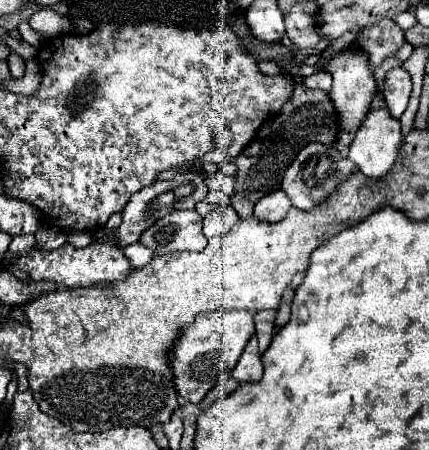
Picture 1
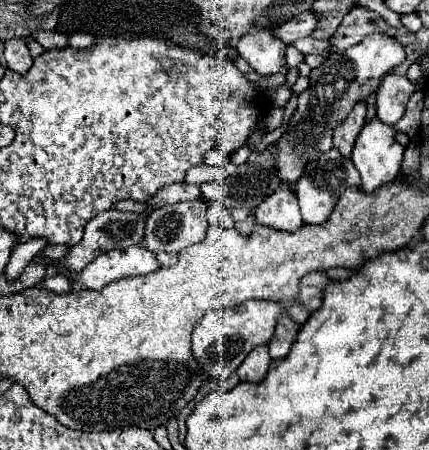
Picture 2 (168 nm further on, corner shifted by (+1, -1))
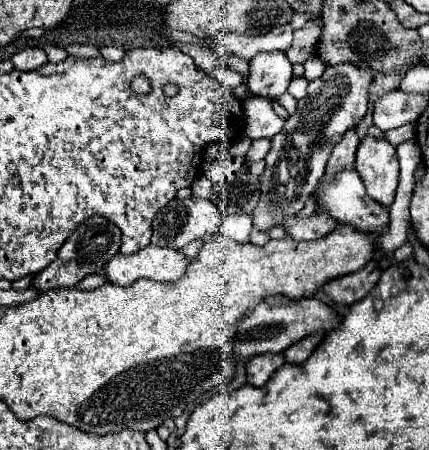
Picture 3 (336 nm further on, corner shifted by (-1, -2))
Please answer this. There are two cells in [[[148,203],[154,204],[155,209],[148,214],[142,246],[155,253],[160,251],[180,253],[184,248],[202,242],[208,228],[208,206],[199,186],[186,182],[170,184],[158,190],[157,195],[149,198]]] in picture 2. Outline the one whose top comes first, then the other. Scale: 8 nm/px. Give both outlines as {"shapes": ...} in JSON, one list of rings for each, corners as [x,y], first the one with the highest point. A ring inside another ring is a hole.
{"shapes":[[[[186,182],[170,184],[165,188],[158,190],[157,195],[149,198],[148,203],[154,204],[155,209],[166,204],[191,201],[196,198],[202,197],[201,189],[199,186],[186,184]]],[[[203,197],[191,201],[166,204],[166,206],[153,209],[148,214],[145,235],[141,245],[155,251],[155,253],[160,251],[180,253],[184,248],[202,242],[208,228],[207,209],[208,206]]]]}

